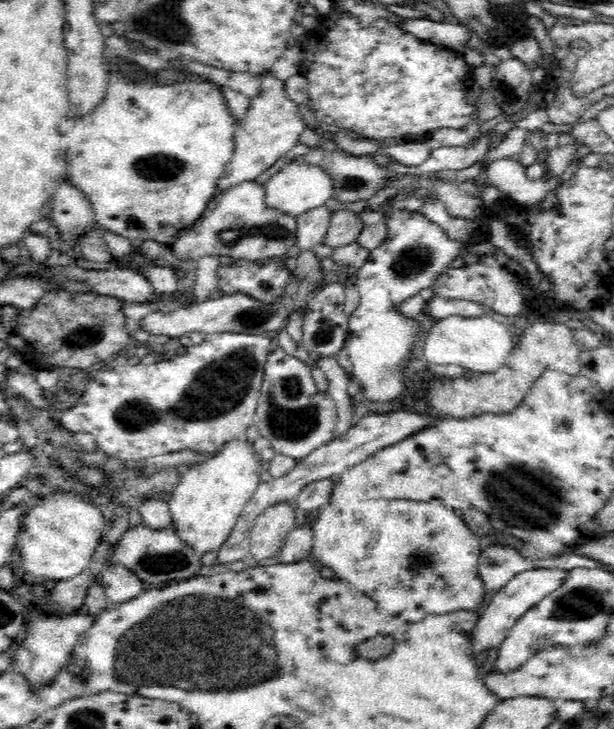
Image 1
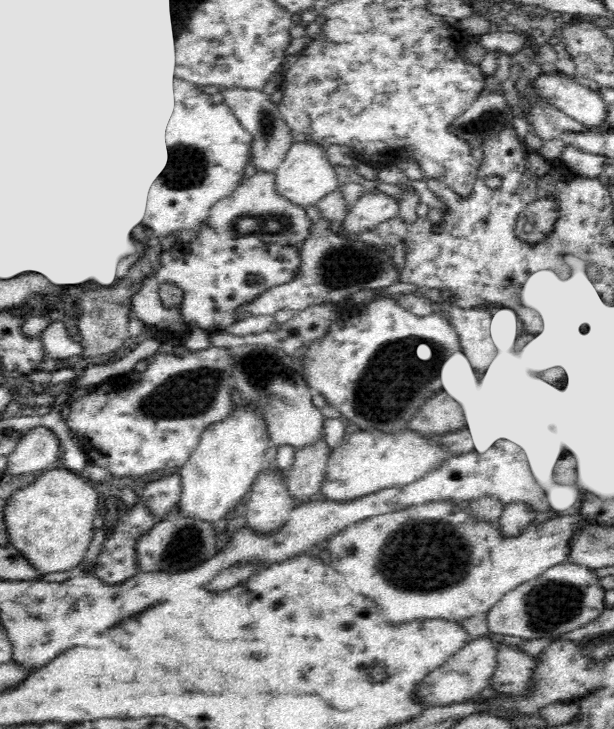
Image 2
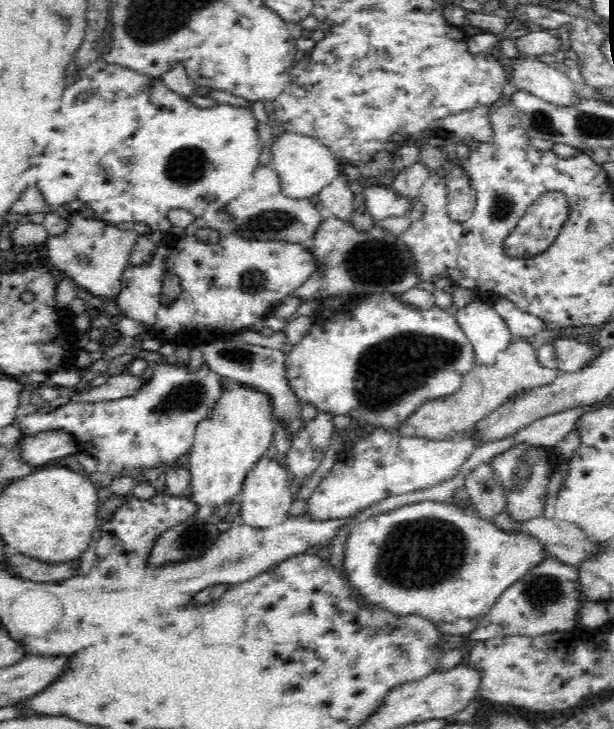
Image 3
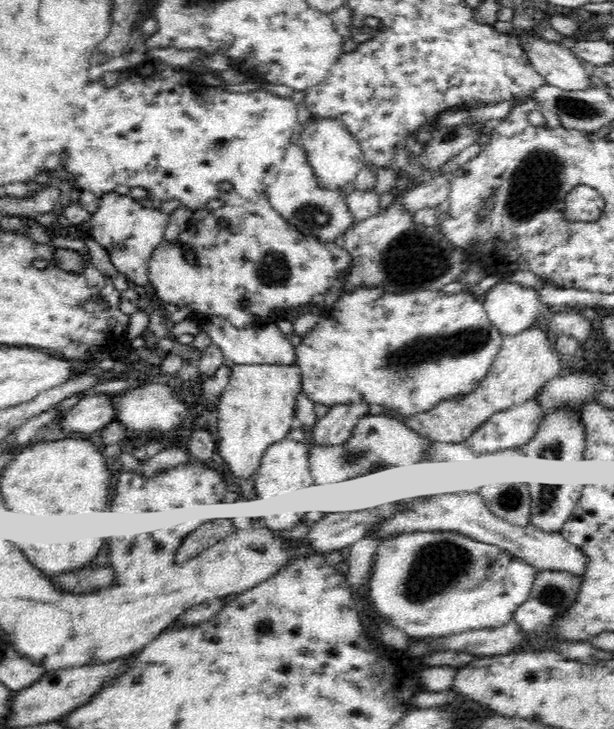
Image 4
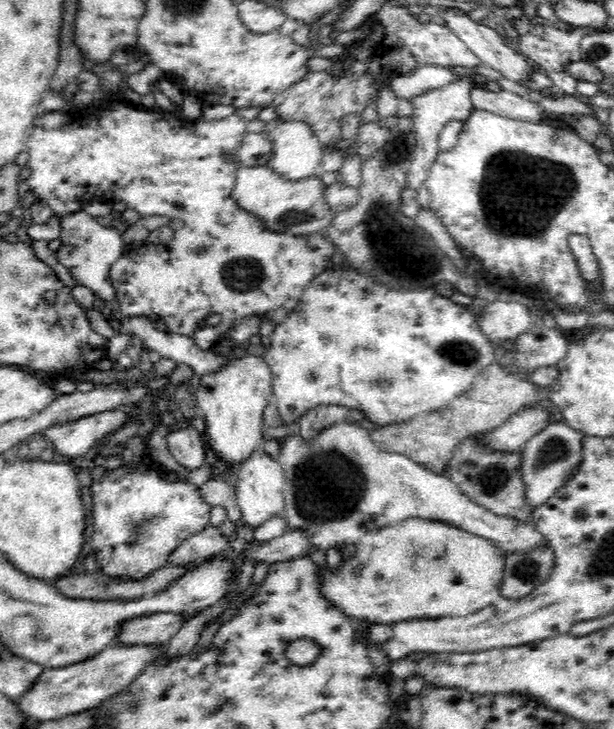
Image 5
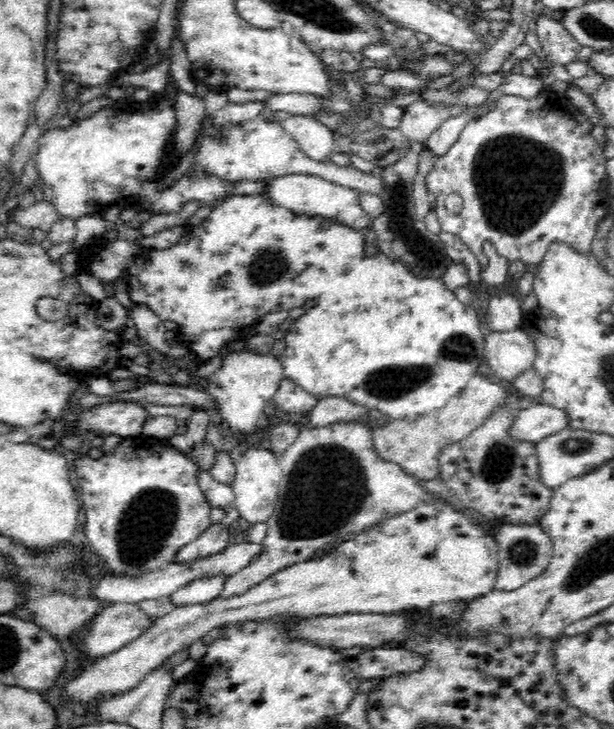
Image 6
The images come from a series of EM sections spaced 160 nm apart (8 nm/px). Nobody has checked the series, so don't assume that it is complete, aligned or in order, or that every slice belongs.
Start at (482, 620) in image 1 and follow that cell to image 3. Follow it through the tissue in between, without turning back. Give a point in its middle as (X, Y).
(443, 694)

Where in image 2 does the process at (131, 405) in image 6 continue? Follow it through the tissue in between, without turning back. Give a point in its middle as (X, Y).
(41, 448)

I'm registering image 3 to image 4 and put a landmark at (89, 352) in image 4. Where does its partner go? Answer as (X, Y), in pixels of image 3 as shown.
(56, 372)

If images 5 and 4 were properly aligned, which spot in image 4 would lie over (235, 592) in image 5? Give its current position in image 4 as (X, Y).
(248, 588)

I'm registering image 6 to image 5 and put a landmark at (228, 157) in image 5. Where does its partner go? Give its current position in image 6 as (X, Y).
(242, 150)

